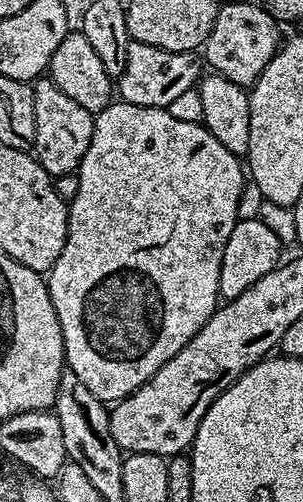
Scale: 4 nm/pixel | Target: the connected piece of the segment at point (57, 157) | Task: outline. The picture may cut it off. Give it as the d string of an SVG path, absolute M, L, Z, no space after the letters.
M48 76L36 79L32 87L35 96L35 140L32 153L48 174L72 174L80 166L91 144L95 115L83 108L83 104L75 104L75 100L63 93Z

